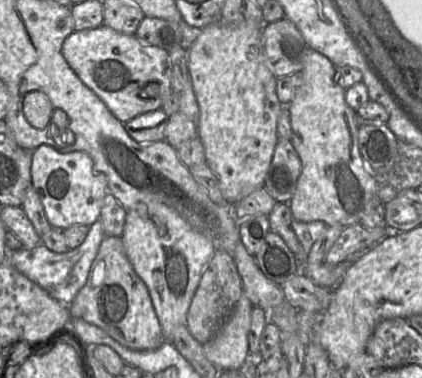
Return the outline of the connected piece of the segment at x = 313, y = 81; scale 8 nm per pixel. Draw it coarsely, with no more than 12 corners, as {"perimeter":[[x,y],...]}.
{"perimeter":[[306,49],[288,107],[293,219],[360,224],[376,182],[336,66]]}

